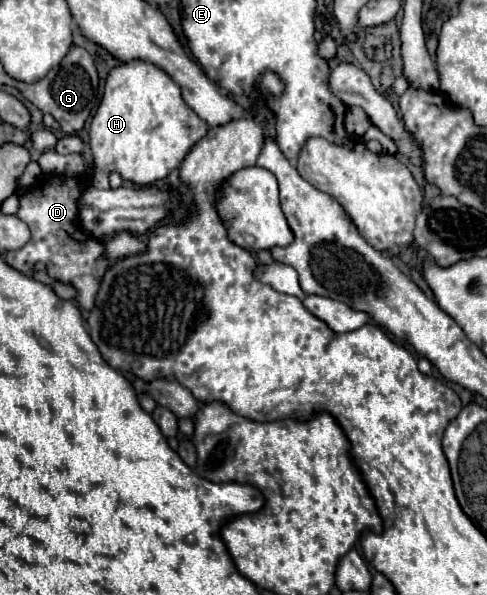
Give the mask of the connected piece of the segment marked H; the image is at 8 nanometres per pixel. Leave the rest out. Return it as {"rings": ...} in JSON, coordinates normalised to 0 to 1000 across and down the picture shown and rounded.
{"rings":[[[296,101],[242,108],[222,121],[214,165],[185,208],[185,249],[197,279],[193,313],[222,316],[226,289],[242,289],[283,313],[337,303],[423,222],[427,208],[386,182],[370,145],[337,118]]]}

